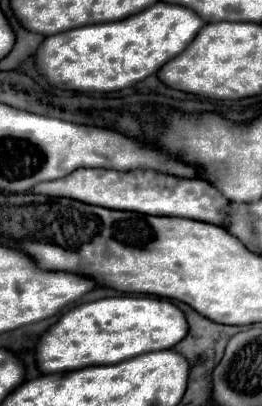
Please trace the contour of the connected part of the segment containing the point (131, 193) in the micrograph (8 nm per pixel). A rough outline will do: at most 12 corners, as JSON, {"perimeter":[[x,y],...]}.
{"perimeter":[[79,168],[31,192],[225,226],[201,178]]}

